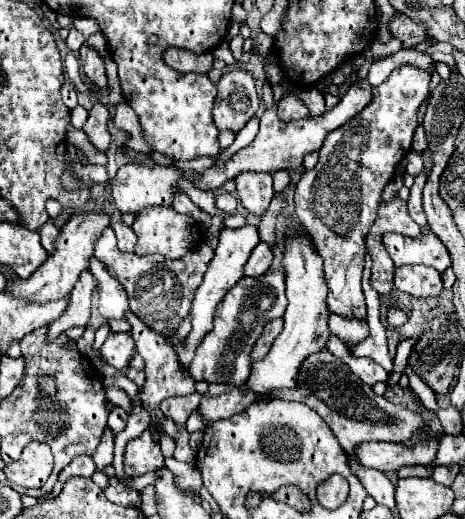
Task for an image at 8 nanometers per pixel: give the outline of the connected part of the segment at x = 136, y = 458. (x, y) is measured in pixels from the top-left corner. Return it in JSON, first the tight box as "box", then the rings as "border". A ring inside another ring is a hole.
{"box":[124,429,164,477],"border":[[[146,429],[140,437],[128,441],[126,457],[124,457],[124,471],[130,477],[154,471],[164,467],[164,455],[160,451],[160,443],[154,441],[150,429]]]}

